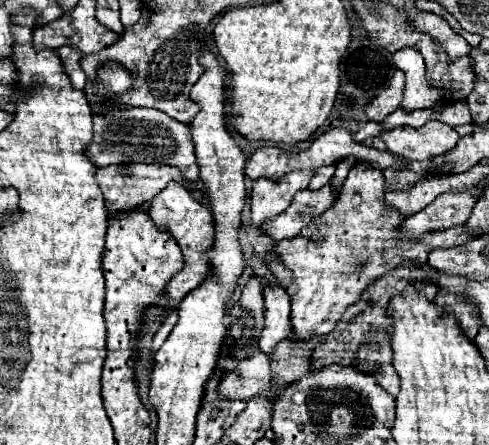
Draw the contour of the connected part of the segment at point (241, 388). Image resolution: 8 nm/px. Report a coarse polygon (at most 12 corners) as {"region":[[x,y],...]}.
{"region":[[267,354],[239,360],[227,374],[219,394],[251,400],[271,388]]}

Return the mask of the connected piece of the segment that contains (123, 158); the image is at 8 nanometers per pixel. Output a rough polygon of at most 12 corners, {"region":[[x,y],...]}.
{"region":[[149,108],[93,116],[95,166],[167,164],[199,178],[191,128]]}

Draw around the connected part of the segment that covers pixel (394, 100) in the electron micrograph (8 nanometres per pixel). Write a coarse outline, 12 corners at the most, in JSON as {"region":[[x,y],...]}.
{"region":[[403,72],[365,106],[367,118],[381,122],[403,98]]}

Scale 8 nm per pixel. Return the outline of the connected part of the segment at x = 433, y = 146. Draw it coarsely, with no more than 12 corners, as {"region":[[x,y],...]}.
{"region":[[443,122],[401,126],[381,138],[397,156],[427,160],[449,152],[459,134]]}

